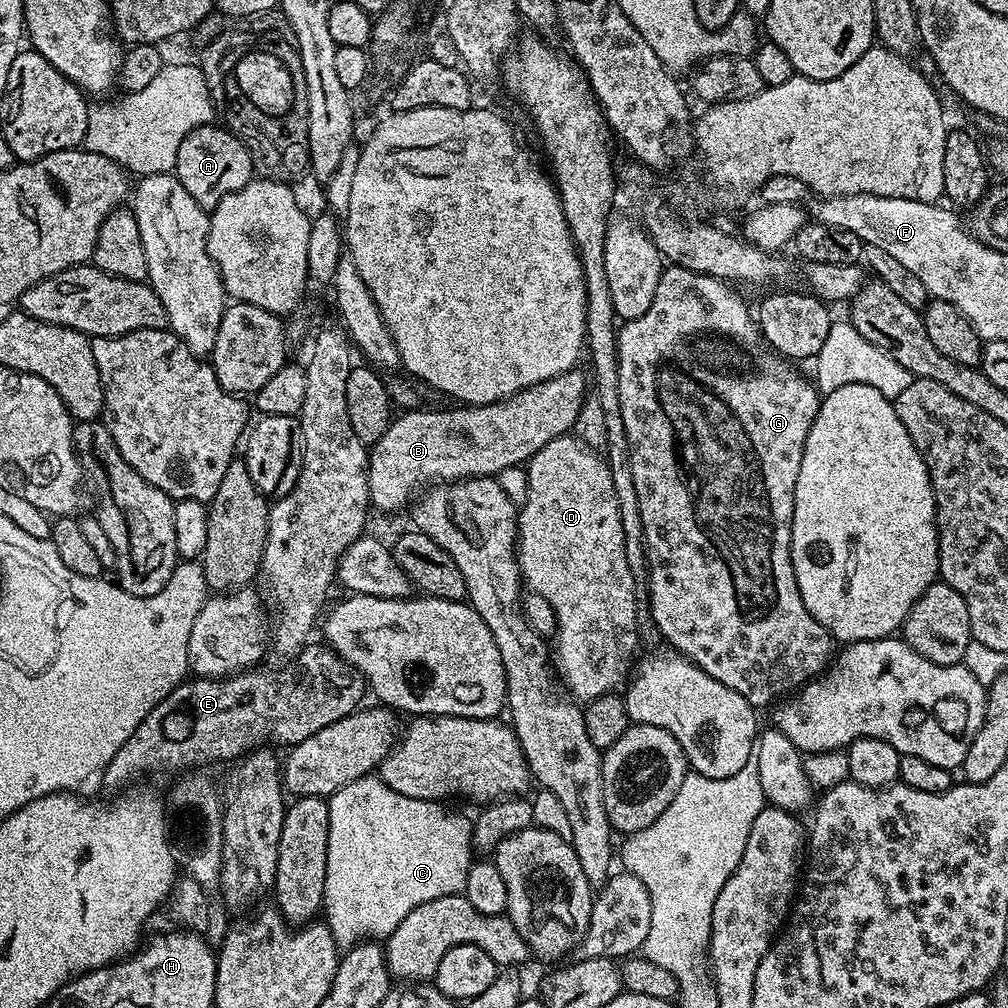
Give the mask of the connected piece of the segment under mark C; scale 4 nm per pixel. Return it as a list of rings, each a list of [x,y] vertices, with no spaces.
[[[374,774],[355,779],[354,782],[340,787],[329,796],[327,801],[330,821],[327,831],[326,882],[323,886],[322,918],[339,949],[347,950],[353,945],[365,941],[367,938],[387,938],[390,933],[397,929],[398,923],[402,922],[402,919],[406,918],[407,914],[412,913],[422,902],[430,902],[434,898],[463,893],[466,884],[466,874],[474,860],[472,820],[469,817],[456,817],[450,814],[446,818],[443,810],[444,806],[439,801],[407,798],[404,794],[399,794],[398,791],[390,789],[382,779]]]

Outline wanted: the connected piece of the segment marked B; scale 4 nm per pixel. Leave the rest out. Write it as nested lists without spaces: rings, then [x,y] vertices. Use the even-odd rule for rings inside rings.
[[[573,370],[523,388],[518,394],[493,404],[452,406],[456,408],[448,408],[445,412],[401,411],[393,419],[386,434],[382,434],[382,438],[371,445],[368,453],[371,507],[375,511],[377,508],[380,512],[396,512],[404,503],[407,505],[413,499],[417,490],[425,486],[470,480],[474,476],[495,477],[502,470],[523,465],[534,454],[538,454],[538,450],[542,450],[546,442],[554,442],[554,438],[569,435],[575,429],[578,410],[584,408],[585,395],[584,376],[580,370]]]

